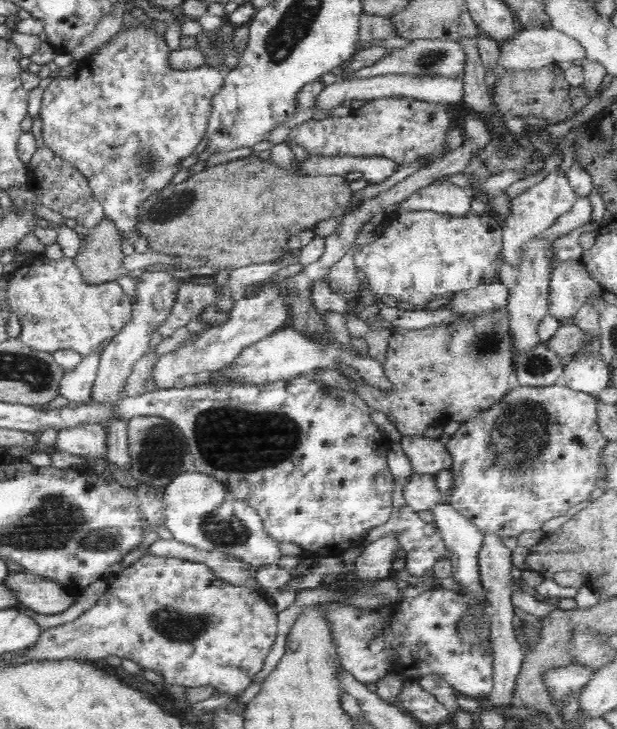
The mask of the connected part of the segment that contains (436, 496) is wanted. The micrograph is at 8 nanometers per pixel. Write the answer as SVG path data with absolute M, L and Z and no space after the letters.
M412 474L403 486L403 495L408 506L416 512L432 510L440 503L448 502L449 498L449 494L438 490L434 474Z

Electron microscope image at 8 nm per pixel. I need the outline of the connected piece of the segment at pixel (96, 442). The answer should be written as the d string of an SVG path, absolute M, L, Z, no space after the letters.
M81 424L57 432L58 448L88 458L107 458L109 449L108 429L99 424Z

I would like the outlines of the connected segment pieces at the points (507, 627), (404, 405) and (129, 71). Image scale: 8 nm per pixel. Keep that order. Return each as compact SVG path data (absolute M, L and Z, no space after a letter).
M496 532L482 533L482 546L479 550L479 569L482 576L482 585L488 593L488 604L486 604L486 613L490 615L491 638L493 644L493 663L492 685L488 699L492 707L506 710L506 708L514 707L514 693L517 687L518 675L523 665L525 652L519 643L519 638L514 632L514 609L511 602L512 592L512 551L508 549L503 538L498 536Z
M506 308L489 312L480 312L480 315L481 318L474 319L472 323L456 322L454 326L450 327L428 327L418 330L410 330L408 328L400 327L394 328L389 338L386 360L381 364L384 373L388 376L390 382L394 384L394 388L389 393L384 393L384 391L379 391L372 385L358 384L357 392L359 392L359 397L374 410L385 412L387 415L394 415L394 418L396 419L396 428L400 431L402 436L422 436L428 427L438 422L439 418L447 417L449 420L457 420L460 422L470 419L474 420L478 415L481 415L482 411L489 410L494 403L498 402L506 393L508 393L508 390L510 389L510 376L515 374L514 369L512 369L512 339L510 339L510 327L508 327L510 317L508 317L508 311Z
M135 14L137 19L141 21L140 26L136 26L135 28L128 28L128 30L119 30L114 36L112 36L112 38L110 38L110 40L108 40L108 43L102 47L100 54L96 54L96 56L90 55L85 60L80 61L80 66L78 67L77 72L72 78L62 78L60 76L54 77L54 80L45 89L43 89L42 109L40 110L40 118L42 118L42 140L44 140L44 147L50 149L52 155L62 160L63 163L66 163L68 165L68 167L74 168L76 171L80 172L81 175L87 179L88 186L92 189L93 195L96 197L96 200L98 200L98 202L100 202L100 204L102 204L102 206L104 207L105 216L115 222L117 229L124 235L126 240L131 240L130 242L134 242L138 236L137 232L135 232L134 224L135 217L138 216L137 208L139 204L142 204L142 200L146 200L146 198L150 196L150 194L154 192L154 190L160 190L164 188L164 186L168 186L173 176L181 170L180 164L182 164L182 160L184 160L184 158L188 156L191 156L193 154L192 152L194 152L194 148L196 148L196 146L198 146L198 144L200 144L200 142L202 142L202 140L205 138L210 122L210 114L212 114L214 110L214 96L218 96L218 92L221 91L222 85L225 83L226 75L226 73L221 69L212 68L206 64L193 69L179 70L178 68L176 68L176 70L174 70L171 67L169 61L169 56L172 50L169 46L166 45L166 39L164 39L162 35L156 34L156 32L154 32L152 28L148 28L148 26L152 26L152 24L154 24L154 19L149 18L146 14Z

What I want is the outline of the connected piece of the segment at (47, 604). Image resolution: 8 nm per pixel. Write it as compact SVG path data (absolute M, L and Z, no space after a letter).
M10 573L6 585L12 587L24 607L40 615L54 615L68 610L76 601L58 582L32 573Z

